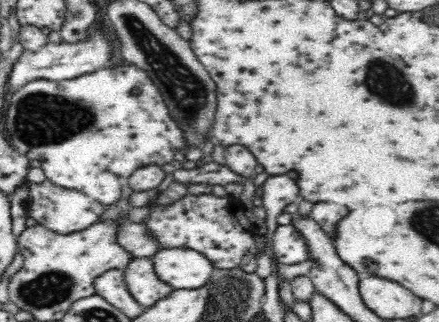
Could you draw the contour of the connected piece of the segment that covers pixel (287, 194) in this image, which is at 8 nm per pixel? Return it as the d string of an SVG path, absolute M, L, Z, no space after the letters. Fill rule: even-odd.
M271 175L263 184L263 206L267 213L269 233L278 226L278 217L289 204L300 200L299 182L285 175Z

